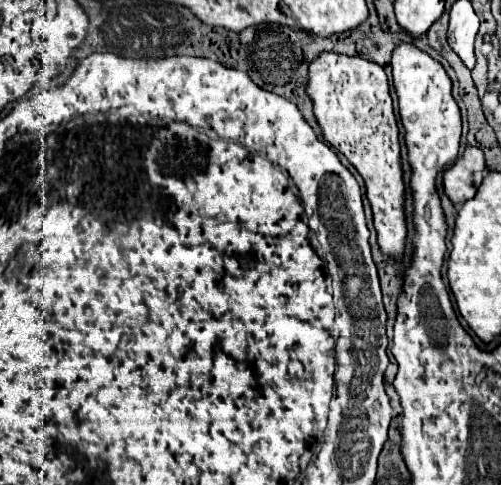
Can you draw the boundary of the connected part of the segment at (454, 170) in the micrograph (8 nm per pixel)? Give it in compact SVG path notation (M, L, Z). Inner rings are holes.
M467 147L461 159L457 159L443 173L443 189L453 205L465 203L475 197L485 173L485 159L479 147Z

